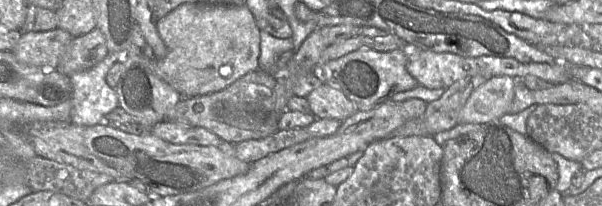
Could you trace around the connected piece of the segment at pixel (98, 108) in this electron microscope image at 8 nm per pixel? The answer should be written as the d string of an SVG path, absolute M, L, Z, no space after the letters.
M109 53L92 69L70 76L73 87L71 121L77 126L103 123L105 116L119 106L117 93L107 84L106 75L121 56Z

